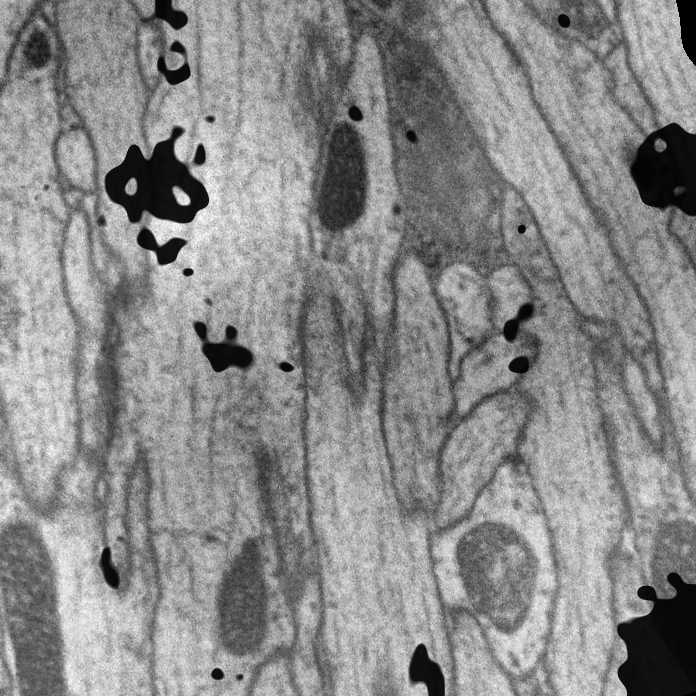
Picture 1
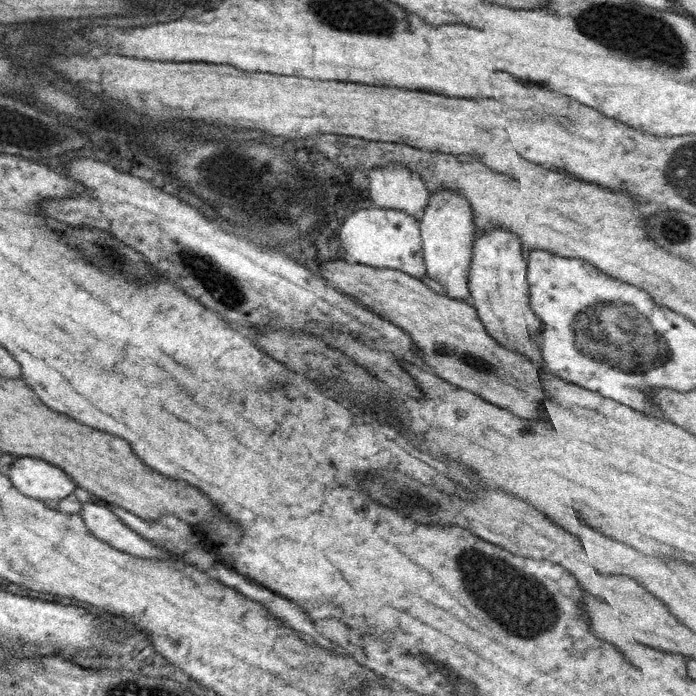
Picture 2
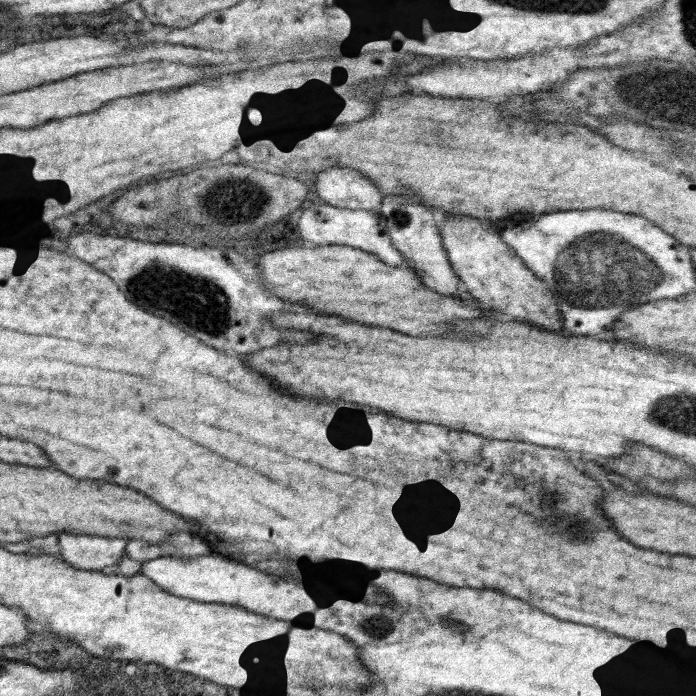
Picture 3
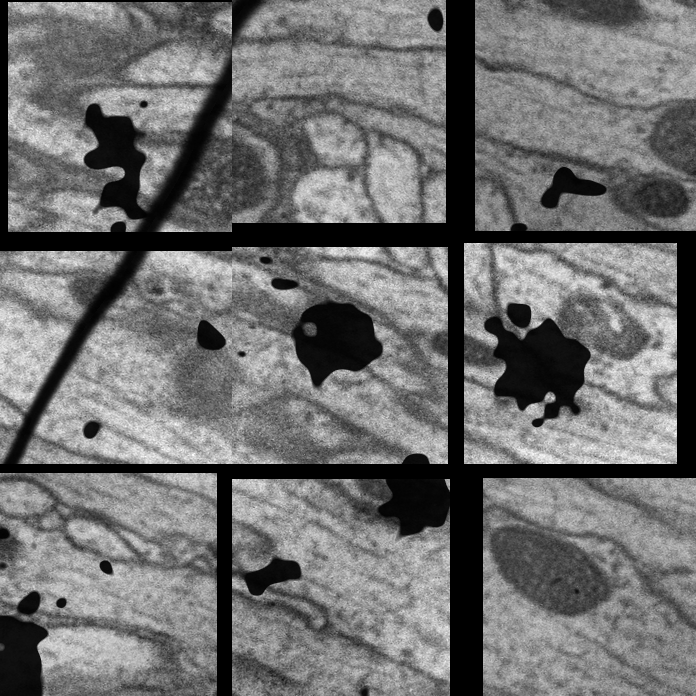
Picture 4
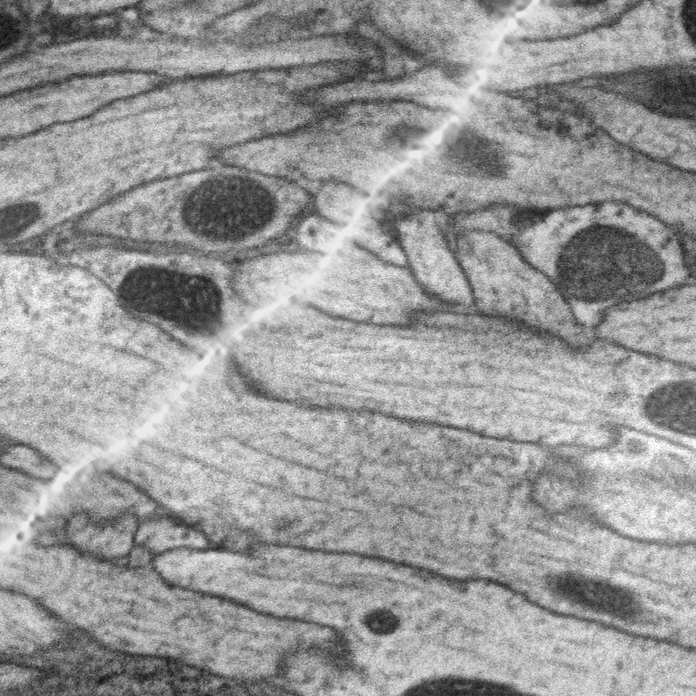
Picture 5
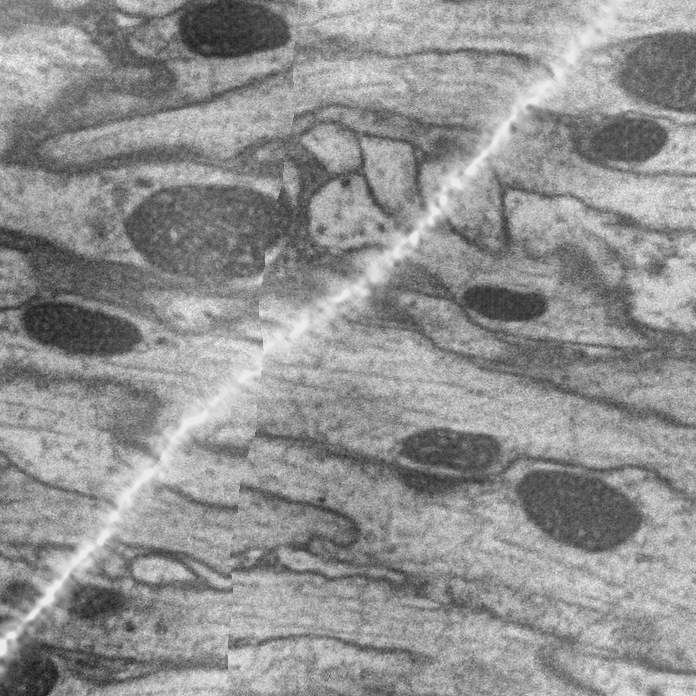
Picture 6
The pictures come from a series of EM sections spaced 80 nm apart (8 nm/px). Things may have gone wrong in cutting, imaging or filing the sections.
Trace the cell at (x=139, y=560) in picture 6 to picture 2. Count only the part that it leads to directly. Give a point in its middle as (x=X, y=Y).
(x=106, y=527)

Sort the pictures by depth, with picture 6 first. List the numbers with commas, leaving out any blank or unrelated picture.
6, 4, 2, 1, 3, 5

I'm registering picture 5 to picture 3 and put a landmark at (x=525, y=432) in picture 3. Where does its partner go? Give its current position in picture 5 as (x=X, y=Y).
(x=531, y=426)

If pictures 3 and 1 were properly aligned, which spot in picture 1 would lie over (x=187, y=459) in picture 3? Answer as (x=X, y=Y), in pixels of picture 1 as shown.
(x=194, y=227)

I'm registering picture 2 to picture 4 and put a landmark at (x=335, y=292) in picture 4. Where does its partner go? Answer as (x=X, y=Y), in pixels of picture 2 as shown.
(x=372, y=301)

